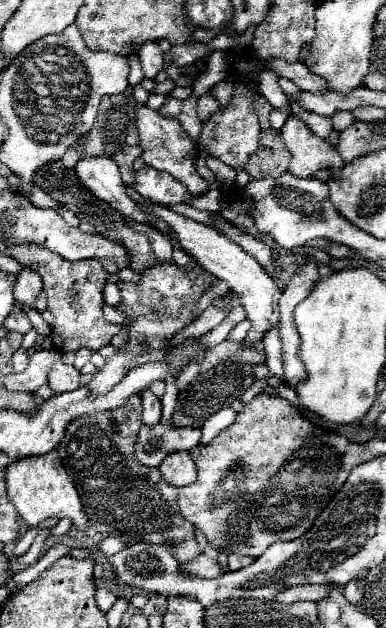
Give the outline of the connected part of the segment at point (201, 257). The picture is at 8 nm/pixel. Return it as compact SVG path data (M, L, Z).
M143 205L143 209L159 219L163 219L167 225L169 225L169 231L171 235L181 243L181 247L193 255L197 259L197 263L209 271L211 275L215 275L217 279L223 279L227 281L229 289L233 289L243 305L245 305L245 311L247 311L247 319L251 319L251 331L247 333L247 341L249 343L259 343L263 339L263 335L279 323L279 297L281 297L281 289L277 287L277 283L265 273L265 269L251 257L247 255L239 245L235 245L233 241L229 241L225 235L221 235L219 231L215 231L213 227L209 225L203 225L203 223L197 223L193 219L187 219L167 207L147 207Z

